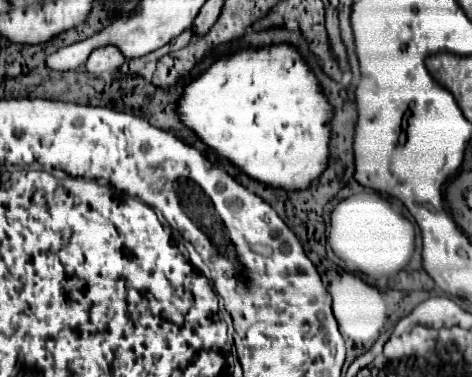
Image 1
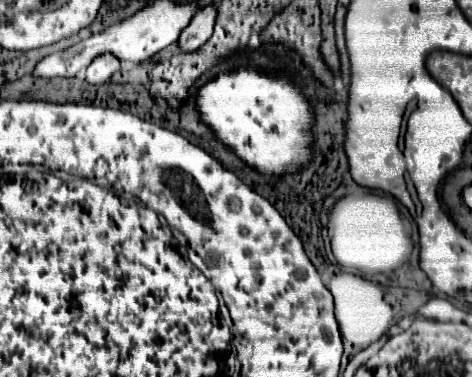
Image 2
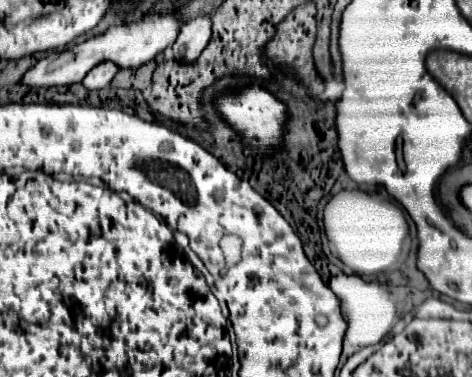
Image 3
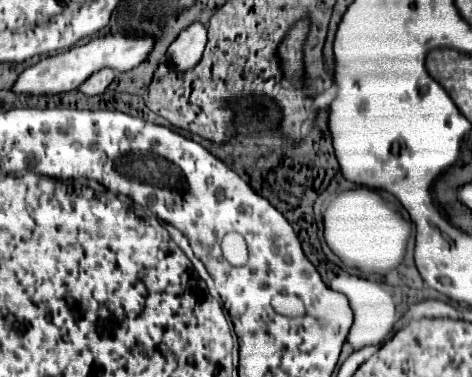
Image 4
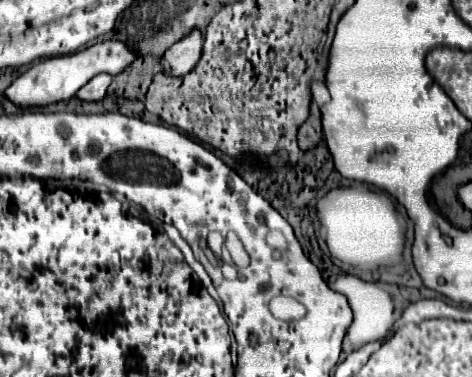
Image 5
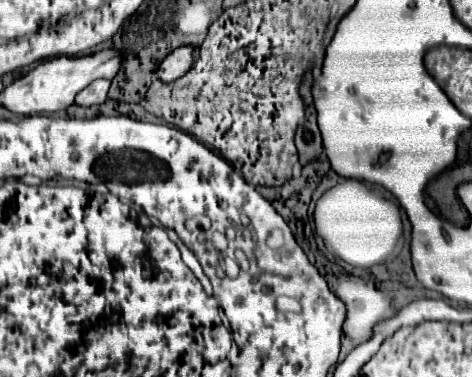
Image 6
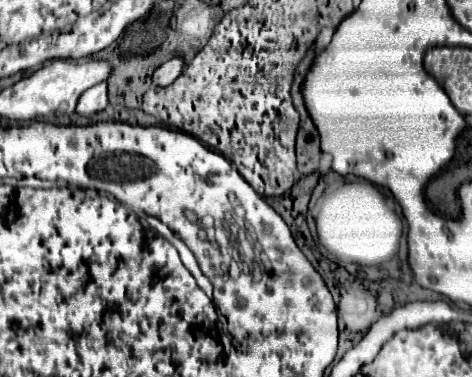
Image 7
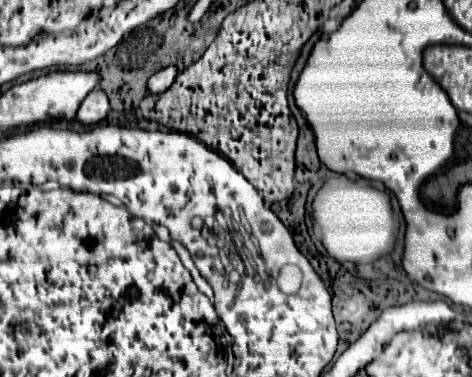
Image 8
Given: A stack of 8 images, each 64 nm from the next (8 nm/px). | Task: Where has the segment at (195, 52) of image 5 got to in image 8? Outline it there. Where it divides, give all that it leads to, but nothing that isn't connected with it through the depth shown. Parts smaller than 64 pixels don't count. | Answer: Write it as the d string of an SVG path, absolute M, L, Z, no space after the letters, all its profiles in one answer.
M166 66L166 68L158 70L158 72L148 80L148 90L150 90L152 94L164 92L166 88L170 88L170 84L172 84L174 78L176 78L176 74L178 74L178 68L176 68L176 66Z

